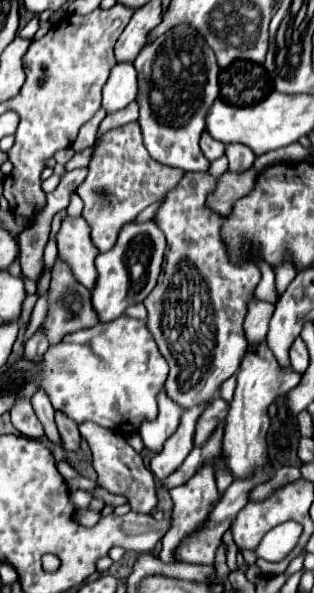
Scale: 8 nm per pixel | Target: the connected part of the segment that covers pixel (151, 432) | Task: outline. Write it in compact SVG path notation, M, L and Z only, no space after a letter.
M164 389L158 393L156 399L158 399L158 417L142 421L140 425L140 435L144 439L144 445L154 453L158 453L164 441L176 431L182 415L180 405L176 405L168 395L164 395Z

